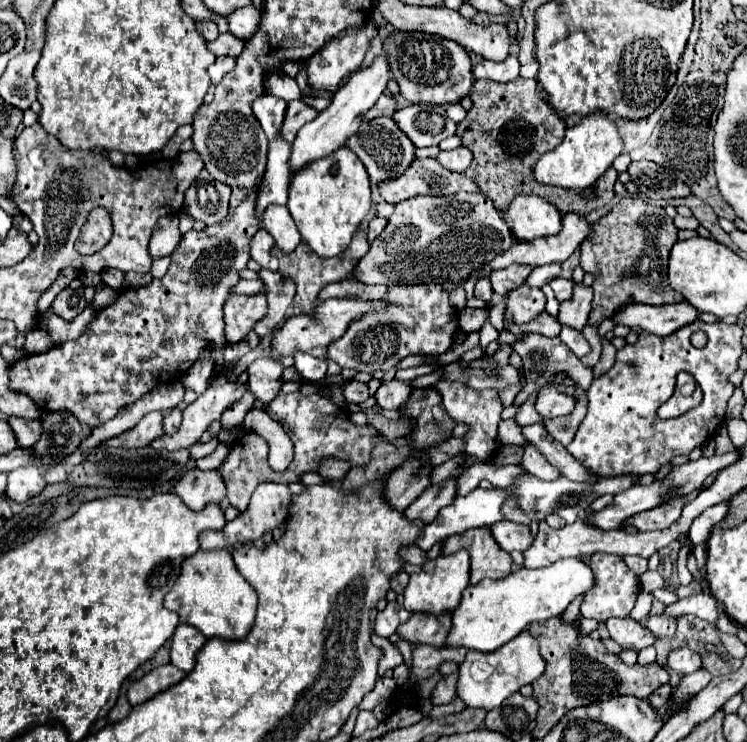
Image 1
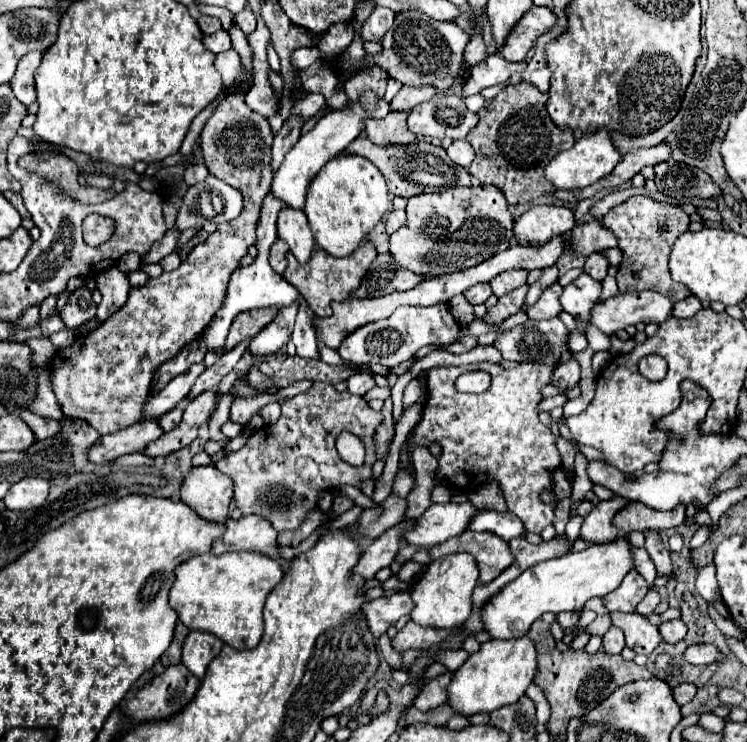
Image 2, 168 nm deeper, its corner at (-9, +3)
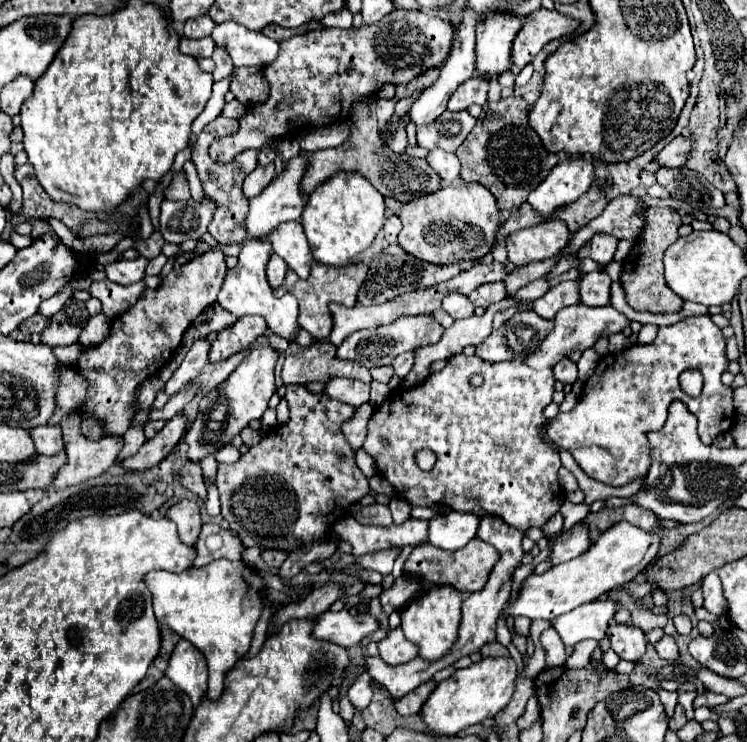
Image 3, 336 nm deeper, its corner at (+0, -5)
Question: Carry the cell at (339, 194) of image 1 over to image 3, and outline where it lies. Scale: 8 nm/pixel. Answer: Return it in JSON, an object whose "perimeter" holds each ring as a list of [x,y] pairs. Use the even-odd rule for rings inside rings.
{"perimeter":[[[338,172],[336,176],[332,176],[332,180],[326,180],[324,184],[320,184],[308,196],[306,208],[302,212],[302,226],[310,242],[310,250],[318,262],[328,264],[328,266],[344,266],[352,258],[356,258],[360,252],[364,252],[372,244],[376,234],[380,232],[384,222],[386,218],[384,218],[382,194],[372,186],[372,182],[366,176],[356,176],[356,172]]]}

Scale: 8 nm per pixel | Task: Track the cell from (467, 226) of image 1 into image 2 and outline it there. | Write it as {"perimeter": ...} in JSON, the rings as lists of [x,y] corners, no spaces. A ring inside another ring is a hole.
{"perimeter":[[[489,184],[449,188],[437,194],[419,194],[407,200],[407,222],[391,234],[389,252],[401,268],[427,278],[465,270],[509,248],[513,216],[503,192]]]}

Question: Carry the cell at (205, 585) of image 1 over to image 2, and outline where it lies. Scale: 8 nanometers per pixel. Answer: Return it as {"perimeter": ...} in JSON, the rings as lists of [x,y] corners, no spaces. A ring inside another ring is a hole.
{"perimeter":[[[227,552],[221,556],[201,554],[185,560],[175,570],[175,582],[169,590],[169,606],[177,612],[179,620],[189,630],[201,630],[217,636],[235,650],[251,650],[263,636],[263,606],[269,592],[283,580],[281,564],[265,554],[257,552]]]}

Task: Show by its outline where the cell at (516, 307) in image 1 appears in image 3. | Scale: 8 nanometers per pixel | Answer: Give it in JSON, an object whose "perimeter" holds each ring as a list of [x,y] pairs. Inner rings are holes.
{"perimeter":[[[560,282],[556,286],[550,286],[548,292],[532,304],[534,312],[546,320],[552,320],[556,316],[556,312],[578,302],[576,288],[578,288],[578,282]]]}

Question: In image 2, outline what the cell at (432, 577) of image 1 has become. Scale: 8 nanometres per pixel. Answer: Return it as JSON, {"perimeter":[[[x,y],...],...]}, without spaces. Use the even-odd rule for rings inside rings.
{"perimeter":[[[465,552],[463,554],[451,554],[443,560],[431,562],[427,566],[425,574],[415,582],[415,586],[411,590],[411,598],[415,604],[411,610],[411,620],[421,624],[421,626],[451,630],[451,628],[463,626],[471,614],[471,592],[477,584],[479,572],[477,572],[477,564],[473,562],[473,558]],[[443,560],[449,562],[449,568],[445,572],[439,570]]]}

